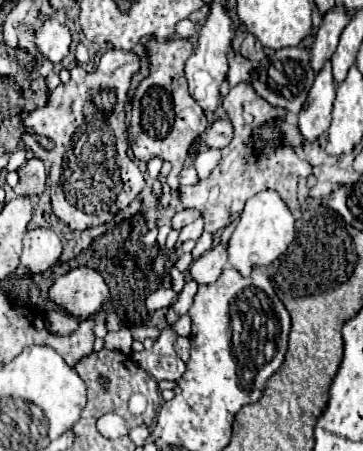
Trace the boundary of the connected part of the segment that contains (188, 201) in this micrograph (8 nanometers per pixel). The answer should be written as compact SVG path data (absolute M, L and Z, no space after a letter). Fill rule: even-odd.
M243 82L230 88L222 100L222 106L226 108L226 116L234 126L232 142L222 150L222 158L208 180L198 182L196 186L180 186L182 208L198 210L204 218L204 230L212 234L226 228L236 216L240 216L246 200L264 190L278 192L294 212L300 206L296 200L298 180L312 174L312 166L298 152L294 152L292 146L272 144L276 140L276 128L272 126L272 120L284 120L286 112L266 104L266 100L254 92L251 84ZM250 154L256 156L254 164L248 164Z

